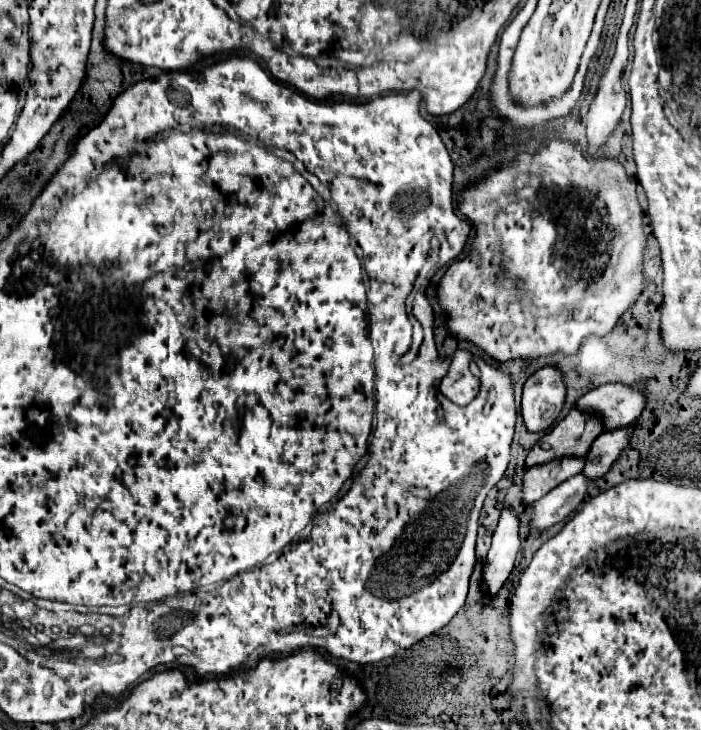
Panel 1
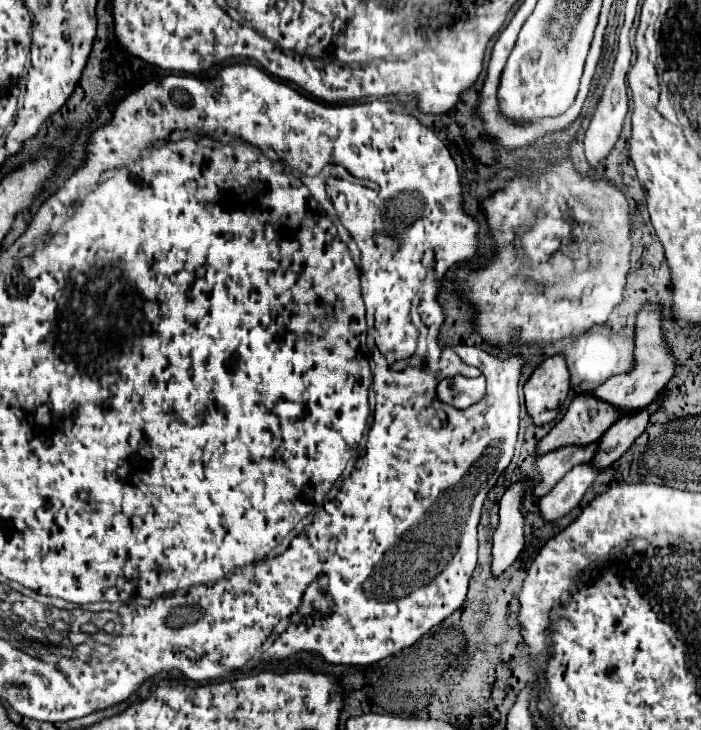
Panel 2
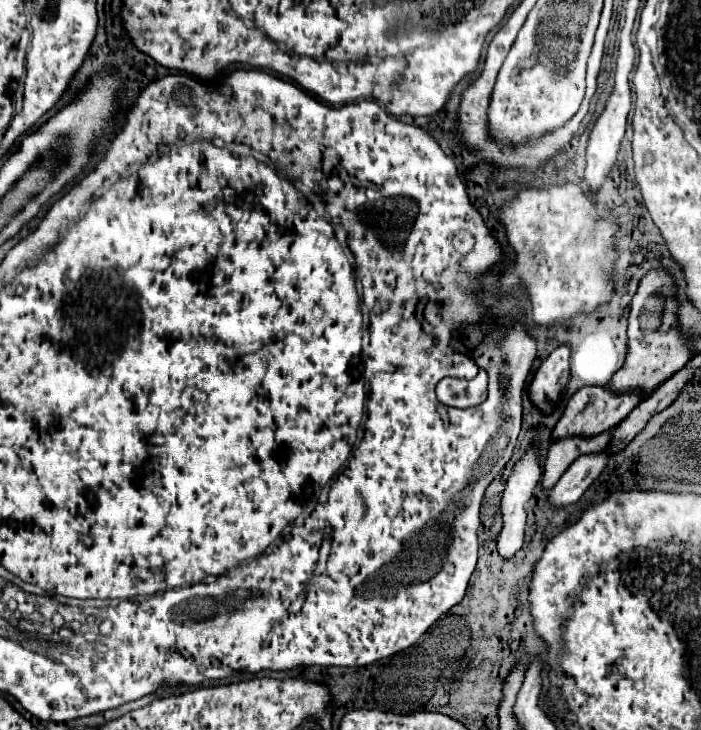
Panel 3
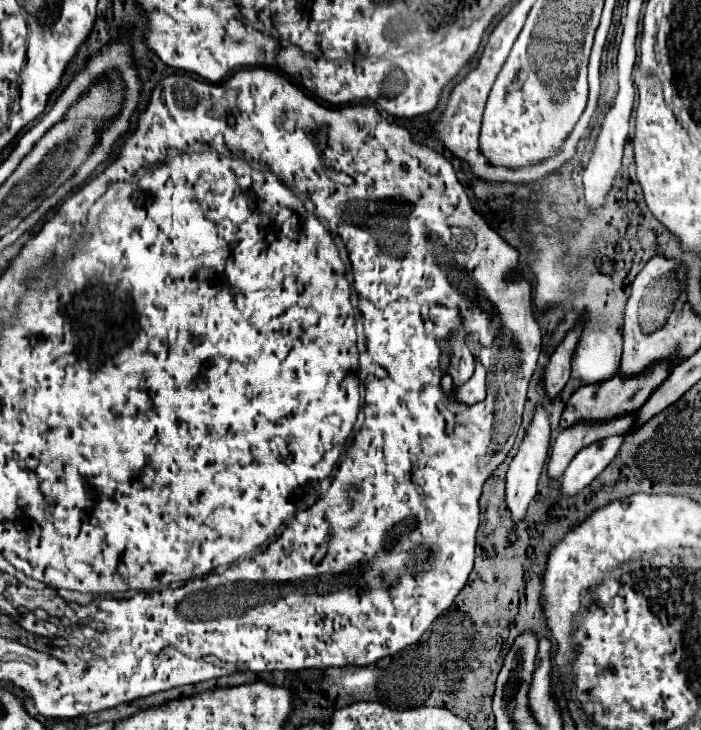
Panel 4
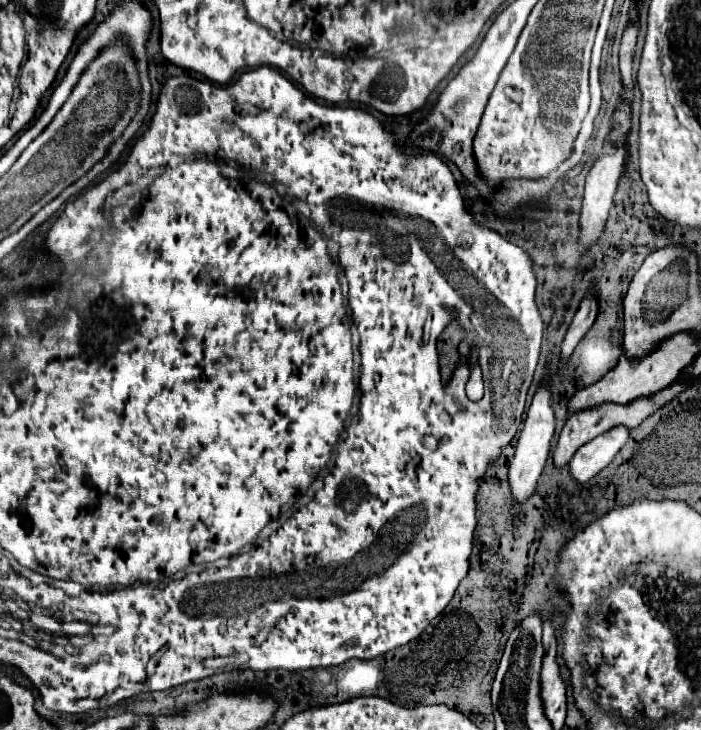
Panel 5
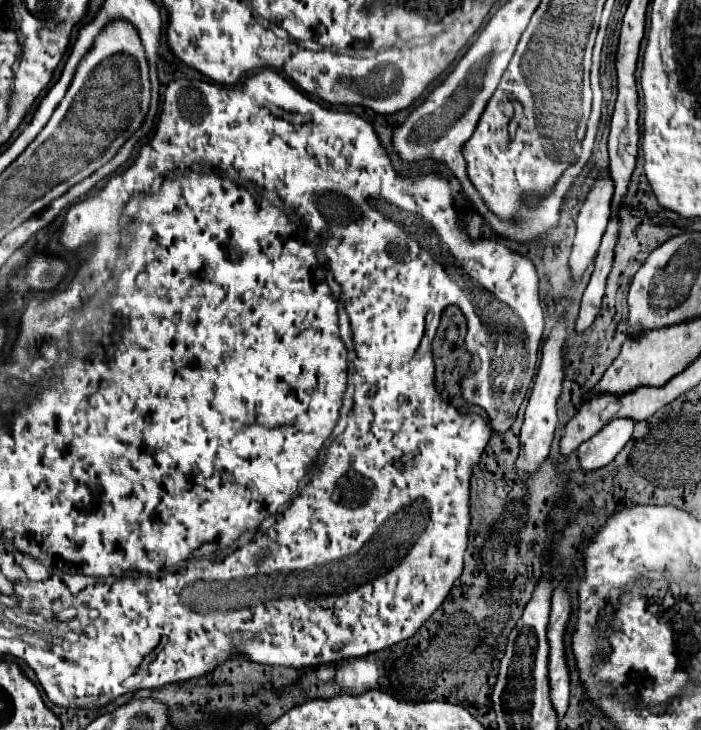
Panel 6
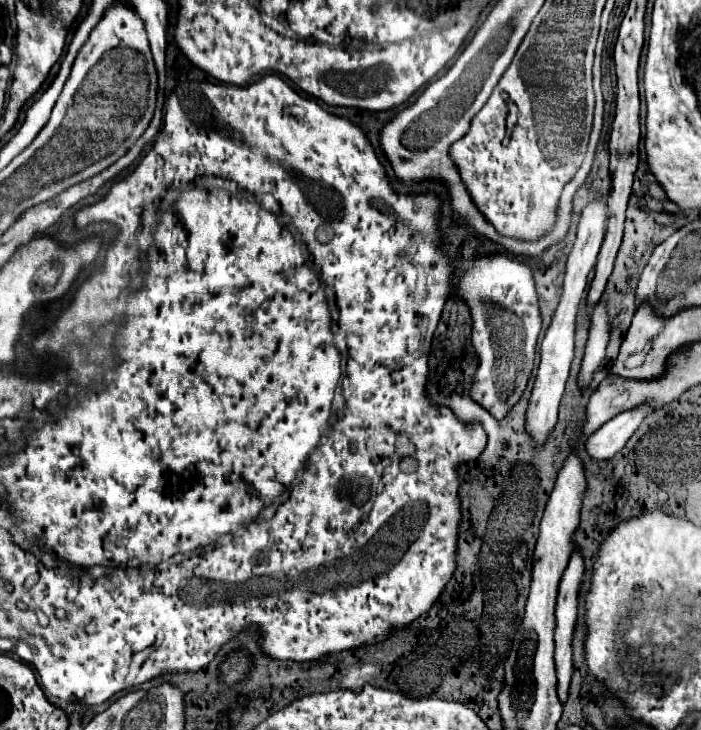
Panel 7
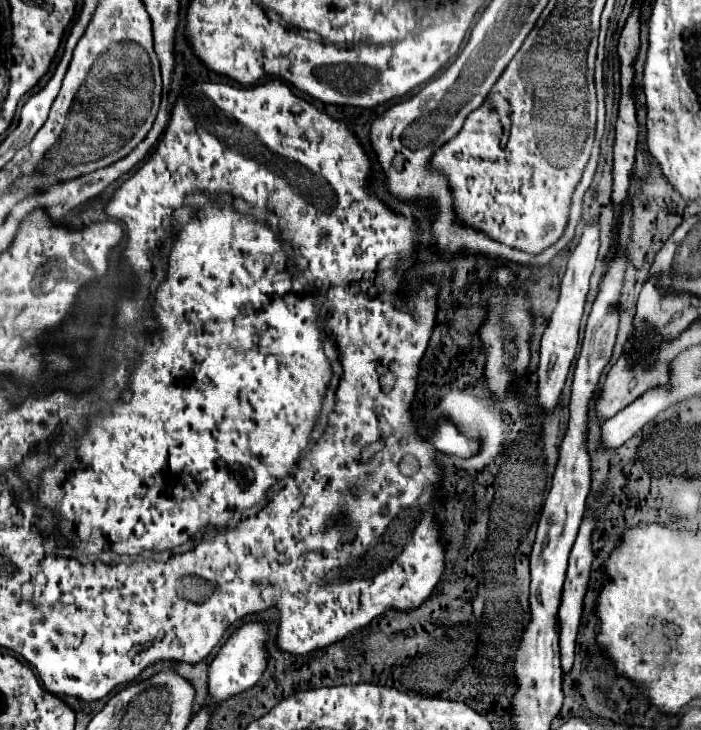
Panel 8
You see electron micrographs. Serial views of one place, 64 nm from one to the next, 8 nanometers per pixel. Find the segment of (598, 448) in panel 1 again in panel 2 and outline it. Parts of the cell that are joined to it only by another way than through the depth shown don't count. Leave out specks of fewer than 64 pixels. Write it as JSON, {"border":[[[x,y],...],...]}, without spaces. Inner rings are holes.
{"border":[[[652,402],[646,410],[634,416],[622,416],[620,420],[616,420],[616,424],[612,424],[612,428],[608,428],[608,432],[604,432],[604,436],[600,438],[600,452],[596,452],[596,456],[592,458],[592,464],[596,464],[596,468],[600,470],[610,468],[644,432],[648,424],[648,416],[656,408],[658,404]]]}

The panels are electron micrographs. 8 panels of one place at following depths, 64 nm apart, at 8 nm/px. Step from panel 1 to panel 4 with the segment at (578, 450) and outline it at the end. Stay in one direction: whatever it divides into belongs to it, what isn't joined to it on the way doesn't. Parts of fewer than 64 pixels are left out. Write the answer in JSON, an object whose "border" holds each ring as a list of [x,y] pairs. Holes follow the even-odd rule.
{"border":[[[658,364],[656,368],[644,372],[644,376],[634,376],[630,380],[622,376],[614,376],[600,384],[582,386],[566,402],[560,426],[570,428],[572,424],[580,420],[610,420],[612,416],[624,416],[624,412],[636,412],[636,408],[640,408],[648,400],[648,396],[666,380],[668,374],[670,374],[670,368],[666,364]]]}

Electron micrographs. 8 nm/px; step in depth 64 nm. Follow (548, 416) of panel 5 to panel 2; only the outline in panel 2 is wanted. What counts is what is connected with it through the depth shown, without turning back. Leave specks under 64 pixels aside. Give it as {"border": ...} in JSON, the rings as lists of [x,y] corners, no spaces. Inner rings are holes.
{"border":[[[512,484],[500,500],[500,522],[494,532],[492,548],[492,576],[502,576],[518,558],[524,548],[524,516],[520,512],[520,502],[524,494],[524,484]]]}

